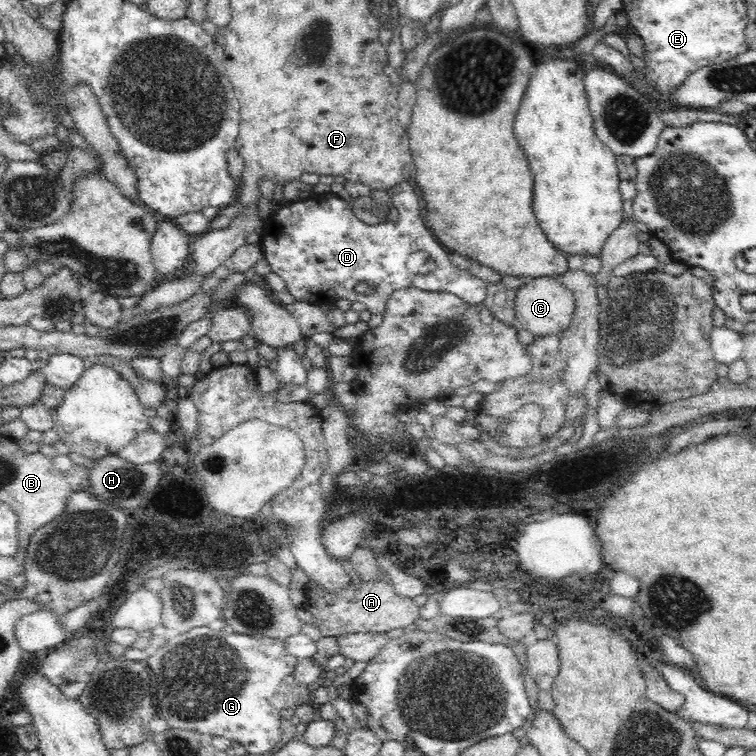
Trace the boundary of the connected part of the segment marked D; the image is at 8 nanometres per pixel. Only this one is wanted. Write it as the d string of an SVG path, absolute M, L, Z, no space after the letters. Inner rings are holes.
M413 182L398 184L384 191L373 190L370 198L352 198L344 185L333 183L331 192L317 199L283 202L273 208L266 218L264 230L260 234L260 244L264 257L276 273L284 279L287 290L298 301L322 305L347 298L366 305L371 314L382 314L389 296L402 288L418 288L424 291L448 292L460 297L471 305L484 305L485 286L488 284L470 272L461 270L451 263L442 243L426 226L422 215L422 201ZM357 283L372 285L376 292L370 295L354 291Z

